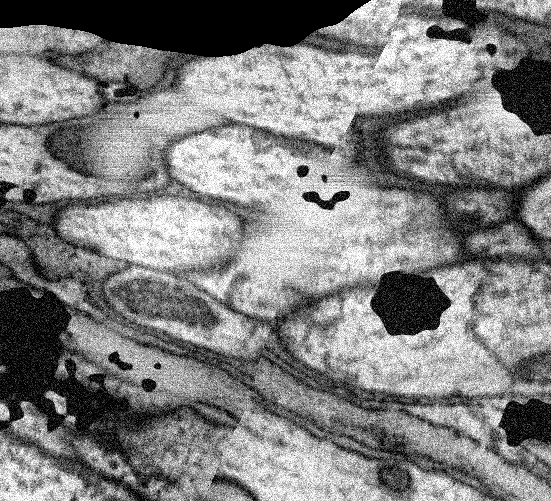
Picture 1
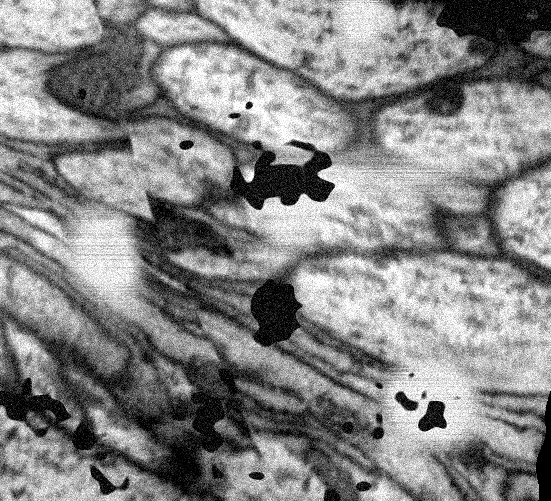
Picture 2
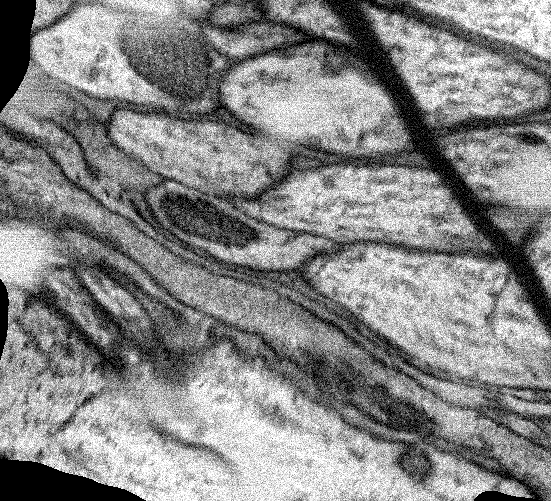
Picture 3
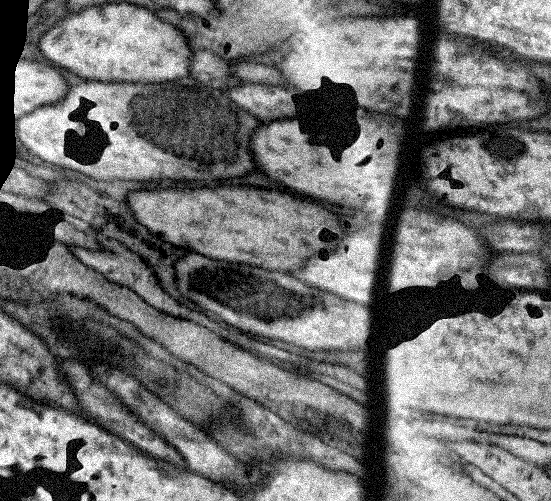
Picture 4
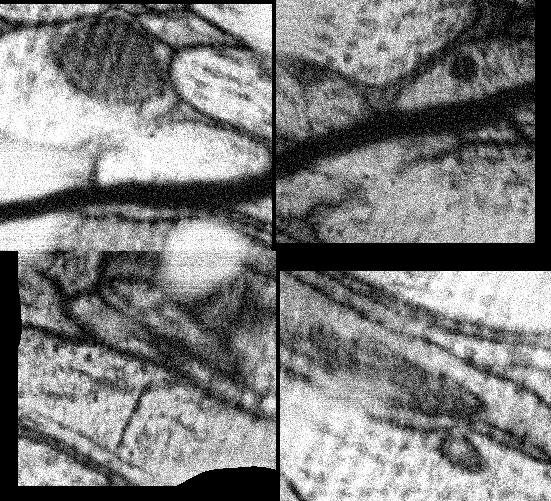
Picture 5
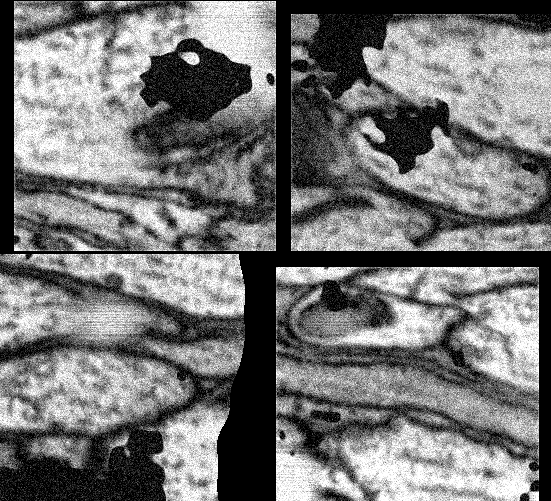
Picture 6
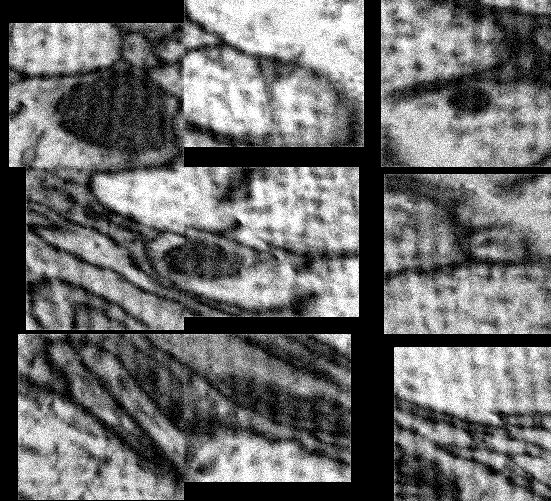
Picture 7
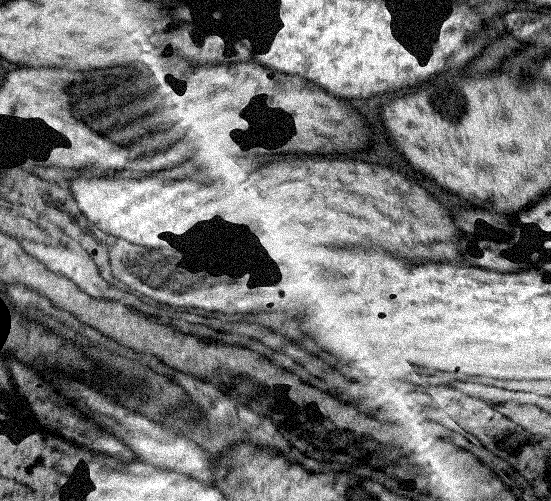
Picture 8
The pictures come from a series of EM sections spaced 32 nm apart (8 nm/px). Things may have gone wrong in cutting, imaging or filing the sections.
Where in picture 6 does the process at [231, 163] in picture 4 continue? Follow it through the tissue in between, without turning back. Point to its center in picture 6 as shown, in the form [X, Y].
[305, 159]

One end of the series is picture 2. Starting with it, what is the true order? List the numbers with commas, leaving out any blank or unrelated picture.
2, 8, 4, 7, 5, 3, 1, 6

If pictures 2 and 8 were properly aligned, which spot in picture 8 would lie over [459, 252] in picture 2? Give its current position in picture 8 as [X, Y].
[490, 269]

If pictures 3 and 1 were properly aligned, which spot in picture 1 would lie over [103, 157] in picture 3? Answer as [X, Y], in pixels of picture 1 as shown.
[60, 255]

